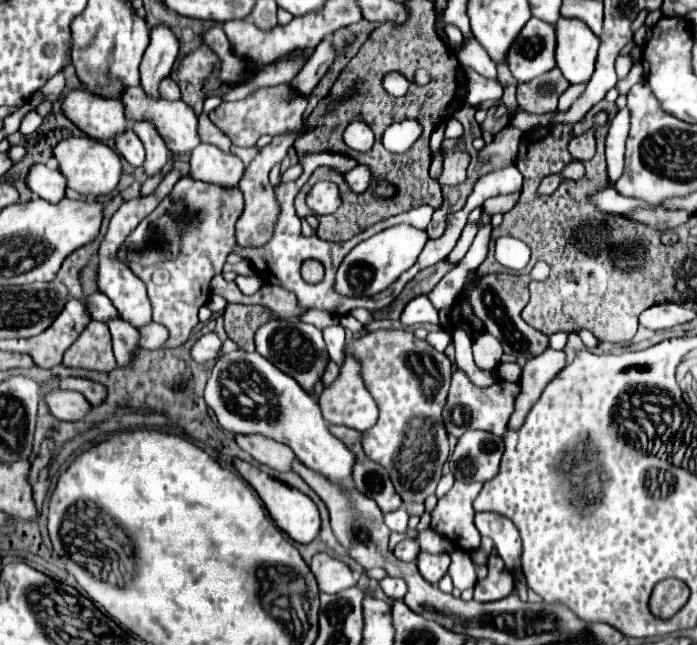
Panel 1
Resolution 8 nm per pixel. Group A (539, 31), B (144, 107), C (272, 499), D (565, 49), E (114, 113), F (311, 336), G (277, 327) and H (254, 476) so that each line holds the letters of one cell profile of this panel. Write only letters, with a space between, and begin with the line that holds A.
A
B
C H
D
E
F G

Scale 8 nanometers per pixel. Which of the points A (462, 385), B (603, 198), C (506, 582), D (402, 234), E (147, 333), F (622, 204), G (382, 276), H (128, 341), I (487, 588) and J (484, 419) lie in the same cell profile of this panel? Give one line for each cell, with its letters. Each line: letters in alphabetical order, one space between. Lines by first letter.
A J
B F
C I
D G
E
H

